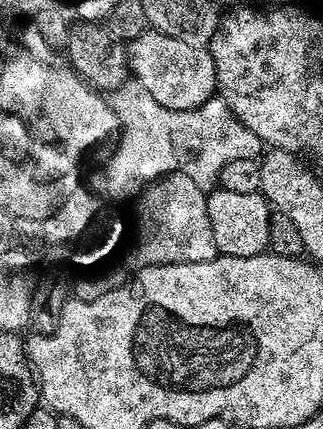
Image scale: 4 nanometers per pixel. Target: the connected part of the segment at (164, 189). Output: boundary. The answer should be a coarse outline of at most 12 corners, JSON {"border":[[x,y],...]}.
{"border":[[169,173],[140,194],[134,266],[219,256],[207,193]]}

